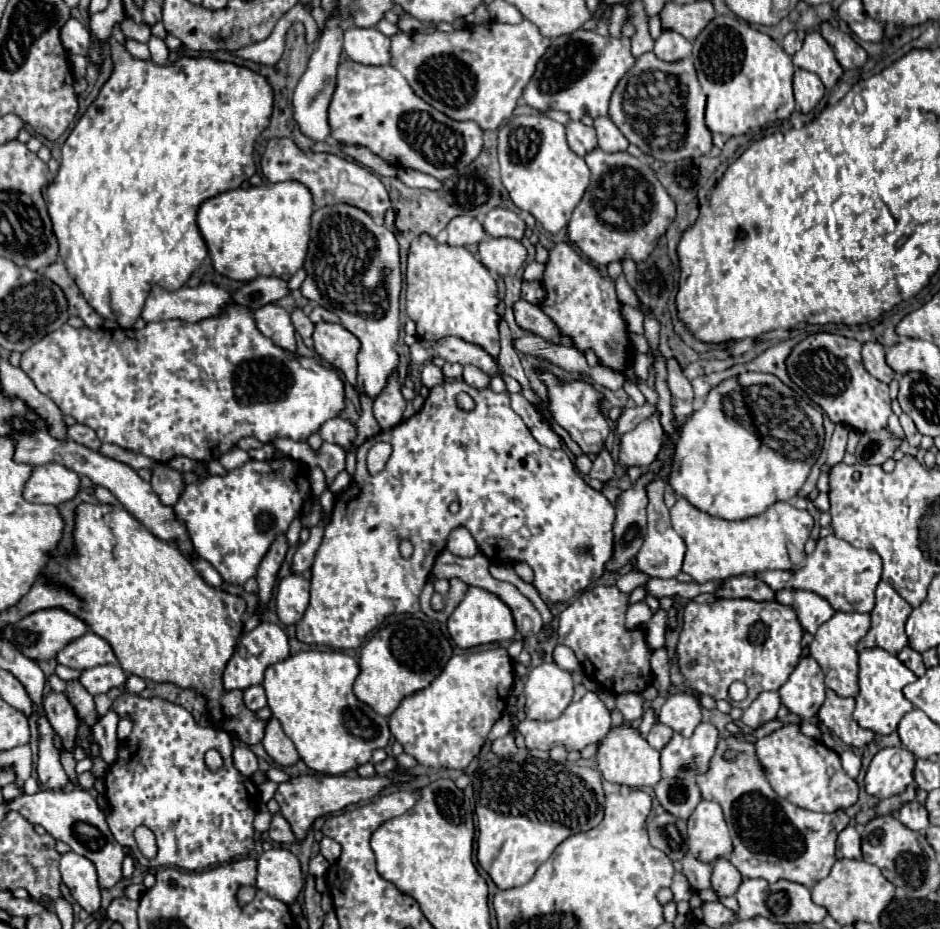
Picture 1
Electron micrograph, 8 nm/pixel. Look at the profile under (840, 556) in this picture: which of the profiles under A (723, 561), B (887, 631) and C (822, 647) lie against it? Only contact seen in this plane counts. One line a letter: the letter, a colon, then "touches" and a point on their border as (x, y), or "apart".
A: touches (784, 569)
B: touches (874, 596)
C: touches (853, 611)

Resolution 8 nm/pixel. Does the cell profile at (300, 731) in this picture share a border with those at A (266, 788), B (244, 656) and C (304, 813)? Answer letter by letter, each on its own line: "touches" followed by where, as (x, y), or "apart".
A: apart
B: touches (271, 665)
C: touches (337, 774)

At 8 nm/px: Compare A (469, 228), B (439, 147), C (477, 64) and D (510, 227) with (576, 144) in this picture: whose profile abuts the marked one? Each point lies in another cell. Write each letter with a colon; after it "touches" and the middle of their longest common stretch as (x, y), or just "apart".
A: apart
B: apart
C: apart
D: apart

